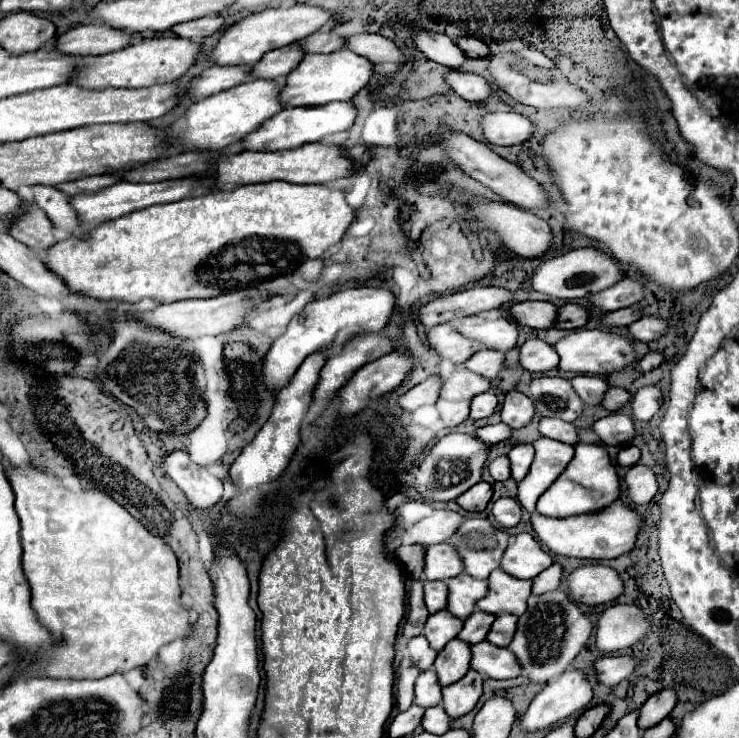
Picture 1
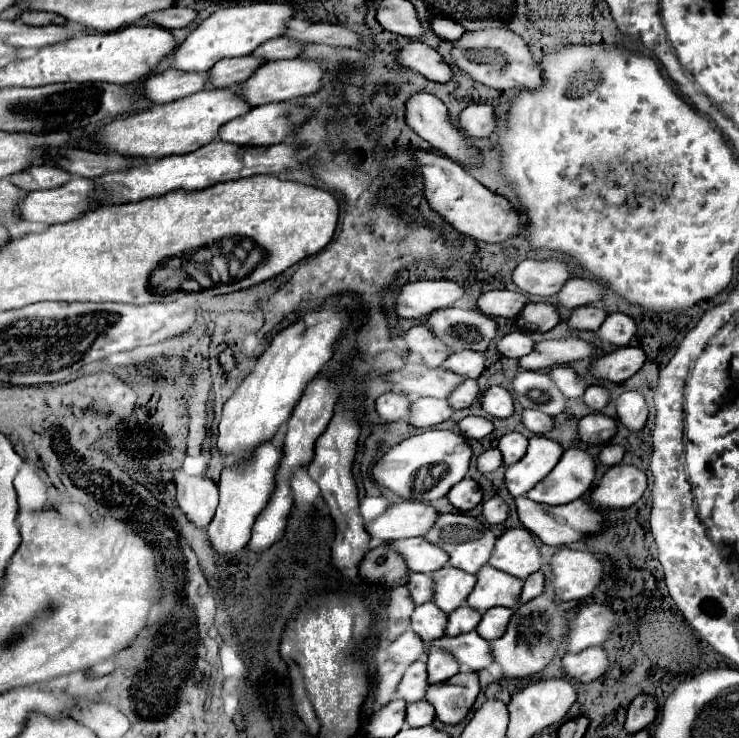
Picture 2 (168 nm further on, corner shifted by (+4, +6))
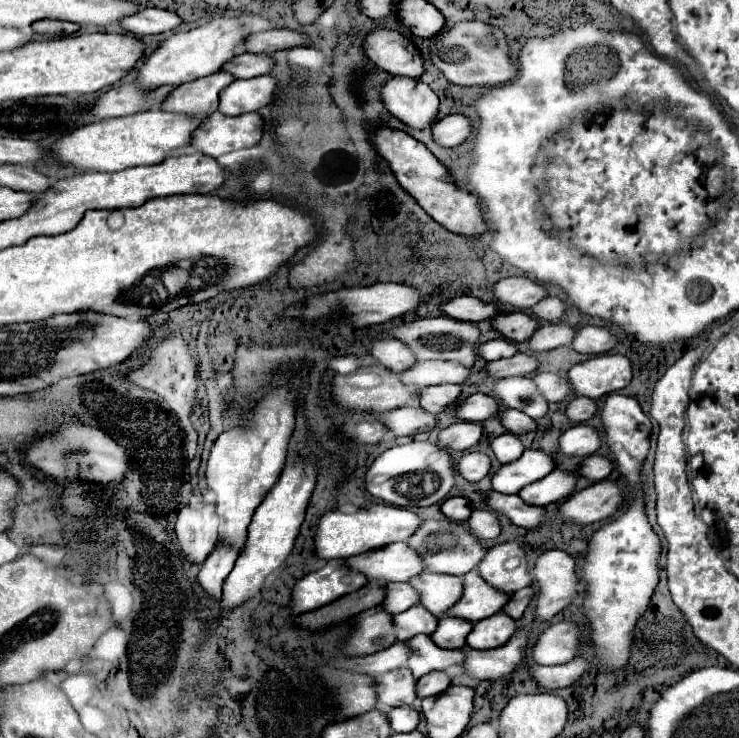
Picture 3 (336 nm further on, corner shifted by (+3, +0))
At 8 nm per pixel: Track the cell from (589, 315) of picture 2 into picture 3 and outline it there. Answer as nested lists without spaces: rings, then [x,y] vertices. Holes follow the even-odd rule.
[[[544,324],[540,330],[534,332],[528,344],[534,352],[542,352],[542,350],[552,350],[558,346],[572,344],[574,336],[576,336],[576,328],[568,324]]]

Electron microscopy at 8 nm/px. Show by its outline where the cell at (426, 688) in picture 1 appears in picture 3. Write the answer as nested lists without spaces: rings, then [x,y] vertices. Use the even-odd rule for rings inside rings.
[[[398,668],[396,672],[388,672],[388,676],[378,678],[380,684],[384,684],[384,690],[378,694],[378,700],[388,708],[400,708],[400,706],[414,706],[416,696],[416,678],[410,668]]]

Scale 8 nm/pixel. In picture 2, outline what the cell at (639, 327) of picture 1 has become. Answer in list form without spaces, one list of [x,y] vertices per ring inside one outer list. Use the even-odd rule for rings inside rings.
[[[609,314],[605,318],[605,322],[599,326],[599,330],[595,330],[597,338],[605,340],[605,342],[611,342],[615,346],[627,346],[629,340],[633,338],[637,326],[635,322],[627,316],[627,314]]]

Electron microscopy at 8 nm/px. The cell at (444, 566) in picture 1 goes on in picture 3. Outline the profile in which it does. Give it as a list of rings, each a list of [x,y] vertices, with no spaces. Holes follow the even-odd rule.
[[[396,542],[360,556],[348,558],[348,566],[366,574],[368,580],[386,582],[408,582],[410,578],[424,572],[424,560],[406,544]]]

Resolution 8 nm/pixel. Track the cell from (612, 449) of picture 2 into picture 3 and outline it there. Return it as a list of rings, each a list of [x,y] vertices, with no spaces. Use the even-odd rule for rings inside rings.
[[[592,454],[588,456],[584,462],[582,462],[582,468],[580,468],[580,474],[586,476],[588,480],[592,482],[598,482],[598,480],[604,480],[610,476],[610,472],[614,470],[612,462],[600,454]]]

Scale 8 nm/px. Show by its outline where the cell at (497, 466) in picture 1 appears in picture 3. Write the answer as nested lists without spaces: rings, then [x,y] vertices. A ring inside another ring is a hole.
[[[470,452],[470,454],[462,456],[460,462],[456,464],[458,474],[470,482],[478,482],[478,480],[486,478],[490,474],[490,468],[492,468],[492,462],[482,452]]]

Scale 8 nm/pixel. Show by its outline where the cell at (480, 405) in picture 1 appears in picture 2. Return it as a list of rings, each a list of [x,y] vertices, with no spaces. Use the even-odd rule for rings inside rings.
[[[463,380],[459,386],[455,386],[455,390],[449,394],[449,406],[455,410],[463,410],[469,408],[473,404],[473,400],[479,396],[479,388],[475,380]]]

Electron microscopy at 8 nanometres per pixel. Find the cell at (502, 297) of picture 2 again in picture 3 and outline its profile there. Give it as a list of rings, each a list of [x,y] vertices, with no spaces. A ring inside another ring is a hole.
[[[474,296],[454,298],[448,304],[444,304],[442,310],[450,318],[466,320],[466,322],[482,322],[482,320],[492,320],[494,316],[498,316],[498,308],[494,302],[484,302]]]

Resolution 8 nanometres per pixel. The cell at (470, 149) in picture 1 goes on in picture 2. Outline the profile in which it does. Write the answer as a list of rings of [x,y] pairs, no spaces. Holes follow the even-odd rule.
[[[417,92],[417,94],[413,94],[413,96],[405,102],[405,120],[407,120],[407,124],[409,124],[423,140],[427,140],[435,150],[443,152],[445,156],[457,160],[459,164],[479,164],[479,160],[481,160],[481,158],[479,158],[479,152],[477,152],[475,148],[471,148],[471,146],[463,140],[461,132],[449,122],[445,104],[443,104],[437,96],[429,94],[429,92]]]

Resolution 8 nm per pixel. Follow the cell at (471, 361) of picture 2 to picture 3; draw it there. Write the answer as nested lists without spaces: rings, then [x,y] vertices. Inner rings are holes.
[[[428,360],[418,362],[408,372],[402,372],[400,378],[406,384],[418,386],[434,386],[434,384],[464,384],[472,374],[470,368],[458,362],[442,362],[442,360]]]

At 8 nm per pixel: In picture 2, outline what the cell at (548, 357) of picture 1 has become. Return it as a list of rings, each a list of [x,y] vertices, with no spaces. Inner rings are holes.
[[[511,332],[497,342],[499,354],[507,358],[521,358],[535,348],[535,342],[525,332]]]

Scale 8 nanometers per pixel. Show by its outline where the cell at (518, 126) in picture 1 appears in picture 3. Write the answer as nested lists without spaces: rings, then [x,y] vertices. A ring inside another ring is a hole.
[[[452,114],[452,116],[446,116],[440,122],[432,124],[434,140],[446,148],[466,142],[470,132],[472,132],[470,118],[466,118],[464,114]]]

